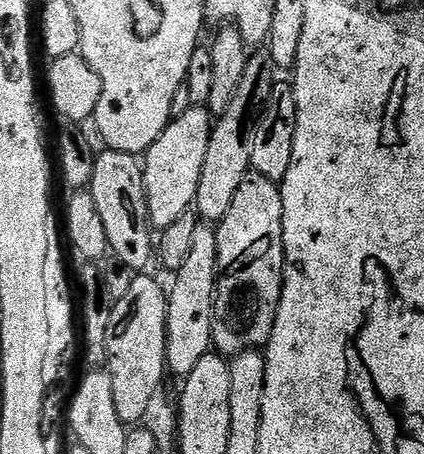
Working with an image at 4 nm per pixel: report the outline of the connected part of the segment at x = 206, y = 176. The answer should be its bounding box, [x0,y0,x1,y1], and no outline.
[194,53,276,224]

